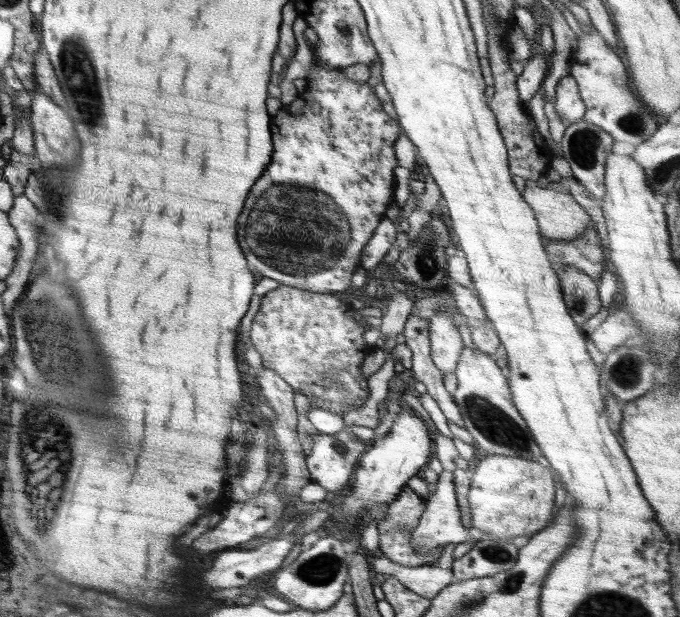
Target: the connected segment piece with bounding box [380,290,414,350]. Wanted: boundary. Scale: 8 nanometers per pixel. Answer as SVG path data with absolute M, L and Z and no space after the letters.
M398 290L392 293L392 300L386 303L382 317L380 336L385 336L385 343L381 350L392 349L396 346L396 337L403 333L413 302L414 298L408 293Z

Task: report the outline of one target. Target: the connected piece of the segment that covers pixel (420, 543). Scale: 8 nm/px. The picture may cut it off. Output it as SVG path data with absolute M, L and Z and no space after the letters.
M442 471L436 484L436 491L426 499L426 508L420 516L418 525L412 530L410 542L418 553L432 553L438 547L444 548L447 544L453 542L476 542L480 536L470 529L466 529L460 521L460 509L456 501L456 487L454 487L454 473Z

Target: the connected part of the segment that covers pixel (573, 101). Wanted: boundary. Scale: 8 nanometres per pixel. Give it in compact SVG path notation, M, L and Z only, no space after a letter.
M570 74L563 77L558 81L555 89L557 114L570 120L570 123L580 121L585 116L586 106L579 94L575 78Z

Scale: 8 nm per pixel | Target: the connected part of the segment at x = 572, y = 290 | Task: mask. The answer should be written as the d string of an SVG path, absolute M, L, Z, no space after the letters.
M564 265L564 268L557 271L557 276L564 305L576 326L581 327L590 317L600 312L598 284L584 271L572 265Z

